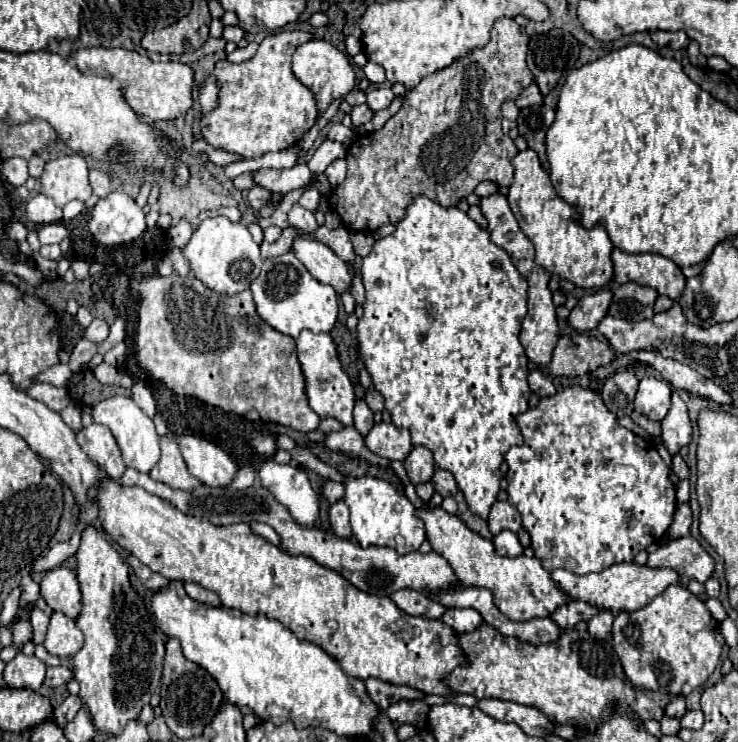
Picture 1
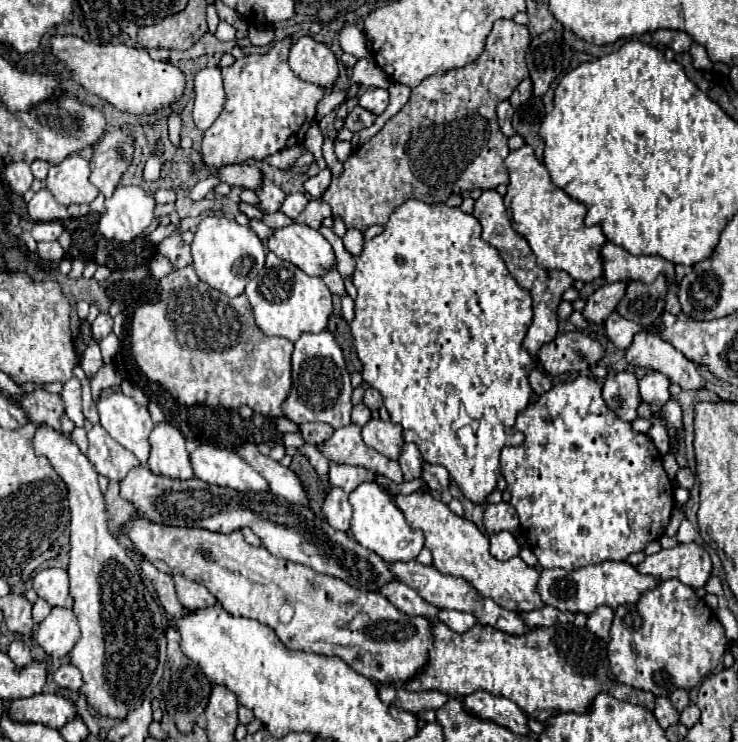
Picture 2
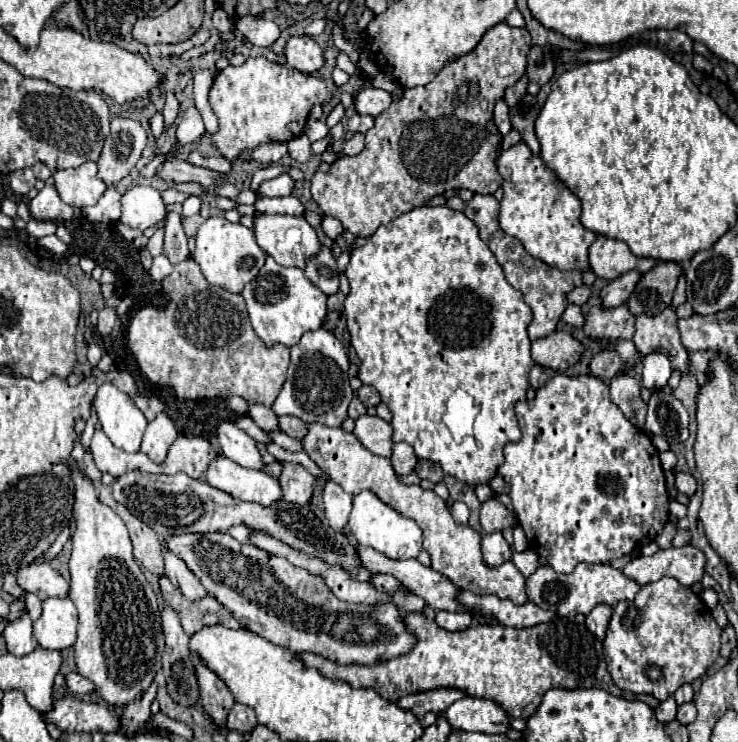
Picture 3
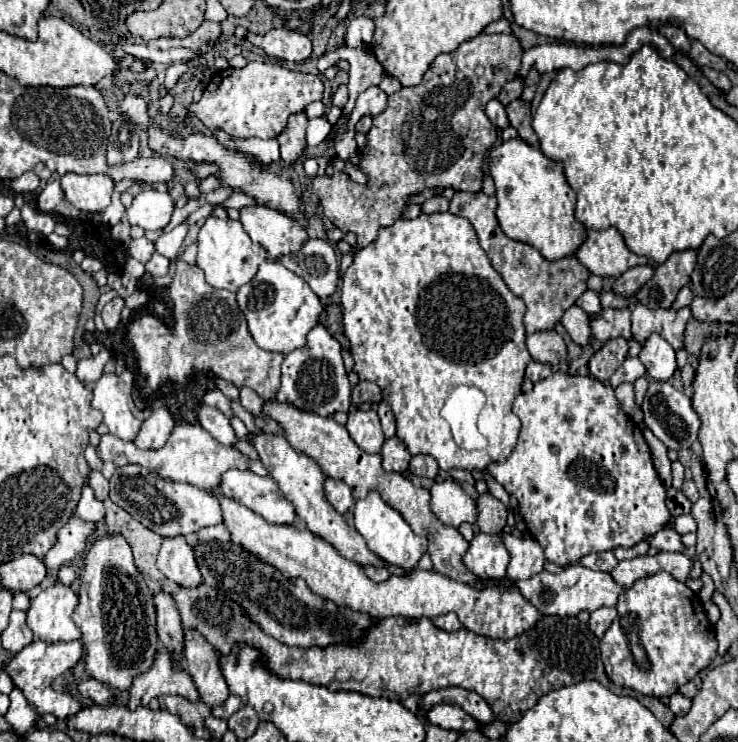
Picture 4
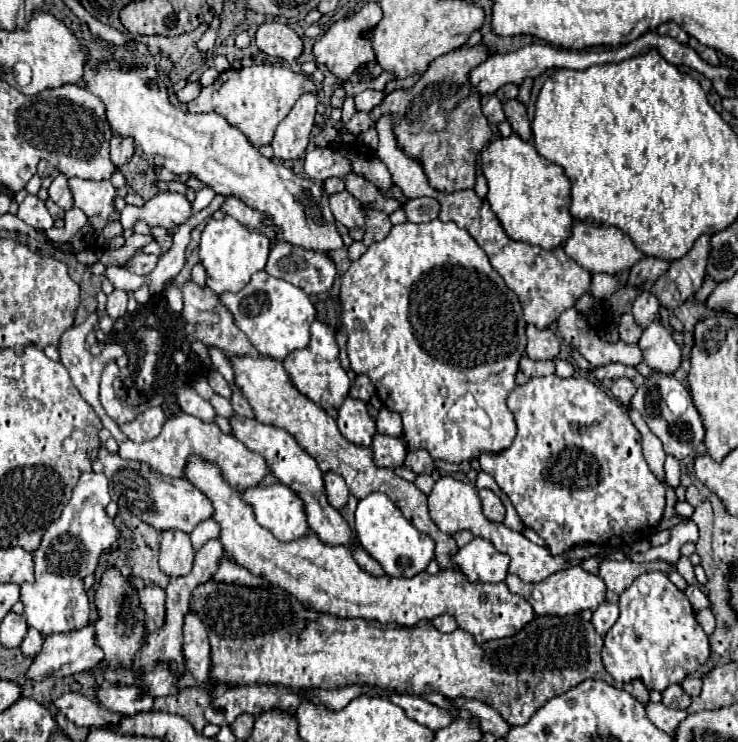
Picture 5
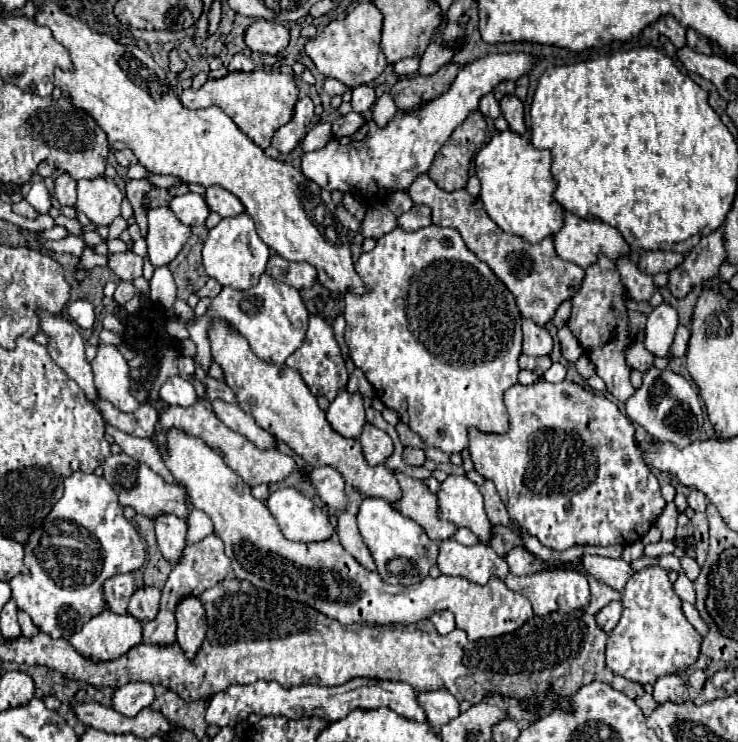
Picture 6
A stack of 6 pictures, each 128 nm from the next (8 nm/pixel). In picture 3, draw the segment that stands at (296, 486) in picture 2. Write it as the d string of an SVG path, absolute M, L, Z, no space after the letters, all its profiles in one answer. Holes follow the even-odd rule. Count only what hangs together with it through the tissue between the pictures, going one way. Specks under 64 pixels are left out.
M232 422L220 424L216 430L216 438L222 446L222 454L228 456L230 460L252 470L264 470L262 454L256 446L256 440L248 436L244 430L236 428L236 424Z

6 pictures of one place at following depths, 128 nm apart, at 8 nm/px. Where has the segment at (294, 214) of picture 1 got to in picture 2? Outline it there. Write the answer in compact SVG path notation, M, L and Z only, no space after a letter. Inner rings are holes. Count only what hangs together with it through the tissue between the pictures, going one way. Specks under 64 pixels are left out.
M276 212L276 214L264 214L264 222L266 222L270 228L284 228L284 226L292 224L292 218L288 218L288 216L282 214L282 212ZM320 226L318 232L332 244L334 254L336 254L336 262L338 262L338 268L336 268L336 270L340 272L340 276L342 276L342 278L352 278L356 260L354 260L354 256L344 248L342 238L338 238L338 236L332 232L332 228L326 228L326 226Z

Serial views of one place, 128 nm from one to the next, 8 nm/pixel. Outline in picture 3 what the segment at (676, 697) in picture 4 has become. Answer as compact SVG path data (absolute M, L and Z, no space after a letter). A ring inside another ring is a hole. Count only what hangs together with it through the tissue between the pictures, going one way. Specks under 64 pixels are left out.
M688 702L688 704L678 706L678 714L676 714L676 720L678 722L690 724L690 722L694 722L694 718L696 718L696 706L694 706L694 702Z

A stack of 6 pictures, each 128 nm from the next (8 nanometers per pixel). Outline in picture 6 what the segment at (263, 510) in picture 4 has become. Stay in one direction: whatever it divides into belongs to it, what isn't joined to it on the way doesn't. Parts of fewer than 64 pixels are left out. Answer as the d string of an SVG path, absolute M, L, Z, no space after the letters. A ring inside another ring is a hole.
M278 488L266 498L266 506L286 540L318 542L334 534L328 512L296 488Z

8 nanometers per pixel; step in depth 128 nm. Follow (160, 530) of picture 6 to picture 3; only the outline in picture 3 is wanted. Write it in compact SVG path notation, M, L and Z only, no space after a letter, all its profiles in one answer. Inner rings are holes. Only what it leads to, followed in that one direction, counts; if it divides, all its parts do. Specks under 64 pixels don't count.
M164 552L164 564L166 564L166 576L170 582L184 594L188 600L202 600L208 592L200 584L200 580L188 570L188 566L172 552Z

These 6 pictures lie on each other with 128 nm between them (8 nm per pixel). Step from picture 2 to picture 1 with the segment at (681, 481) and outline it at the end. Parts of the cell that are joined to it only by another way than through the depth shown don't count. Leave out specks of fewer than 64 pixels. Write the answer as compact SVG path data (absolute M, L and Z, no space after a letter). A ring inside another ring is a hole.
M674 454L672 456L672 470L674 470L674 474L682 480L682 478L688 478L688 466L686 466L686 462L682 460L682 456L680 454Z

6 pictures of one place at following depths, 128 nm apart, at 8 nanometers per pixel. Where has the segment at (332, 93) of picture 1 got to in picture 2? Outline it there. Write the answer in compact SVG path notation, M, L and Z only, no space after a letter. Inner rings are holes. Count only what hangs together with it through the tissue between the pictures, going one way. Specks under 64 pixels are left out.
M310 36L300 38L292 46L290 68L294 70L294 74L300 80L312 82L312 84L322 86L322 88L330 88L338 80L336 56L332 54L332 50L326 44L316 42ZM313 122L310 126L310 129L308 129L306 133L304 144L307 150L313 153L315 157L315 162L318 164L320 169L324 169L327 167L327 164L322 154L323 142L324 142L324 137L318 126L318 123Z

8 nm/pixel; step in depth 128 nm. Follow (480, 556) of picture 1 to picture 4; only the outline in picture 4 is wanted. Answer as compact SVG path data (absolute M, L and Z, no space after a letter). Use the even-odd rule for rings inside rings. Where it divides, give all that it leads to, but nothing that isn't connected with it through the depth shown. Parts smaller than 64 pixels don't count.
M268 400L264 406L264 414L278 420L284 430L286 430L286 440L290 442L292 448L296 448L298 452L304 452L308 458L316 460L316 464L320 466L320 470L324 472L326 478L334 478L334 480L342 480L346 482L346 486L352 490L354 498L364 498L370 490L376 490L382 500L386 504L390 504L392 508L396 508L404 520L412 526L412 530L416 534L424 534L428 538L428 554L432 558L434 564L434 572L444 574L452 580L470 584L474 588L484 588L486 584L498 584L502 588L516 588L516 582L502 578L502 580L480 580L474 572L470 572L464 564L464 554L468 552L470 544L468 540L464 540L464 536L452 528L442 524L434 512L430 510L430 490L424 488L416 488L408 478L404 478L402 474L396 472L384 472L382 468L382 456L378 454L366 454L364 450L360 450L356 446L356 442L348 436L348 430L344 426L340 426L338 422L334 422L334 418L320 418L318 414L312 412L304 412L298 410L290 404L280 404L276 400Z

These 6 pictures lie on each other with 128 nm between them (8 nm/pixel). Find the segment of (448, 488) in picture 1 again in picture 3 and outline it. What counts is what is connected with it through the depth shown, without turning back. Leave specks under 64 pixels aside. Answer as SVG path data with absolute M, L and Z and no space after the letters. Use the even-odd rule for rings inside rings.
M418 460L414 472L418 474L418 478L426 478L426 480L430 480L432 484L442 482L442 478L444 478L442 468L440 468L436 462L430 462L430 460Z

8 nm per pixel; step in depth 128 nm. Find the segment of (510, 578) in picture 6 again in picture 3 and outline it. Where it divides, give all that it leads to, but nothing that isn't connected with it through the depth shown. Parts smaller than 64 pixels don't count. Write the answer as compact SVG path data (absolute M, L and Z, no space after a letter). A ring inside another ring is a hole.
M578 564L572 574L558 574L550 566L540 566L526 580L526 592L530 602L560 616L576 616L580 612L590 614L590 610L598 604L608 604L614 608L622 600L632 600L638 590L640 584L636 584L632 578L624 576L622 570L616 570L610 564Z

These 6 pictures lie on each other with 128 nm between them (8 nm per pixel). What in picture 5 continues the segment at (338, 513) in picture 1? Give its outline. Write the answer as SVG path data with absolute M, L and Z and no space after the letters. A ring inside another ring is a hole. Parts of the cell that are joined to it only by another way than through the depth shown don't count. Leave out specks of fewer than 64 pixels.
M326 472L324 474L324 484L326 484L326 496L328 496L328 502L336 508L336 510L342 510L348 502L348 488L346 488L346 482L340 474L336 472Z

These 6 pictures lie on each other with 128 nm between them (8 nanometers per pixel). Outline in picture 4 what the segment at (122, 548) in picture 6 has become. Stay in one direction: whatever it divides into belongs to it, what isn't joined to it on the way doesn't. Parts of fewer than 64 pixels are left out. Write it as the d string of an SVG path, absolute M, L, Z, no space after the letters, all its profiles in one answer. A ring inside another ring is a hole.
M92 470L92 472L88 474L88 480L90 480L90 486L94 488L94 492L96 492L96 498L98 498L98 500L108 498L108 480L102 476L102 472ZM72 516L70 522L58 532L58 542L54 544L54 548L42 558L48 572L54 574L62 564L72 560L74 556L82 556L90 544L92 534L94 524ZM54 584L46 592L32 598L28 610L28 626L38 640L46 644L72 642L80 638L80 628L72 620L72 612L78 604L76 592L70 586Z

